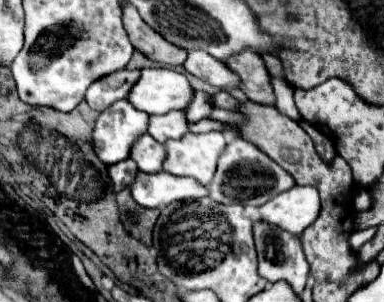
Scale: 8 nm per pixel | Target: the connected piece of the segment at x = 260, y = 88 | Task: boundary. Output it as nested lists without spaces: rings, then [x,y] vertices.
[[[241,50],[241,54],[225,62],[225,66],[229,66],[229,70],[233,70],[241,78],[239,90],[243,90],[249,100],[259,102],[259,104],[275,104],[269,72],[257,52]]]

